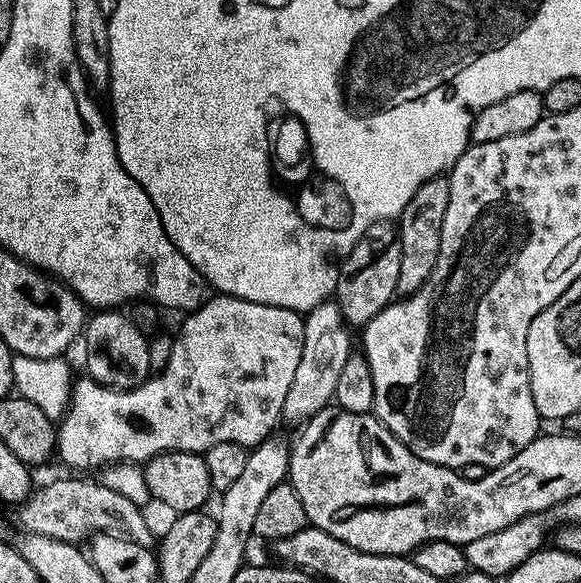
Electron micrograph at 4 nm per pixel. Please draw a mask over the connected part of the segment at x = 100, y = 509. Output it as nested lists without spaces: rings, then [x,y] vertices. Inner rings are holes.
[[[71,477],[75,479],[55,479],[47,483],[43,488],[32,490],[31,496],[21,504],[18,504],[19,523],[22,530],[28,535],[40,535],[51,537],[65,543],[82,544],[90,540],[93,535],[121,535],[130,539],[132,543],[139,543],[142,547],[151,547],[151,527],[143,516],[144,508],[140,504],[129,501],[129,497],[121,497],[114,489],[106,487],[102,481],[91,480],[91,477]]]

